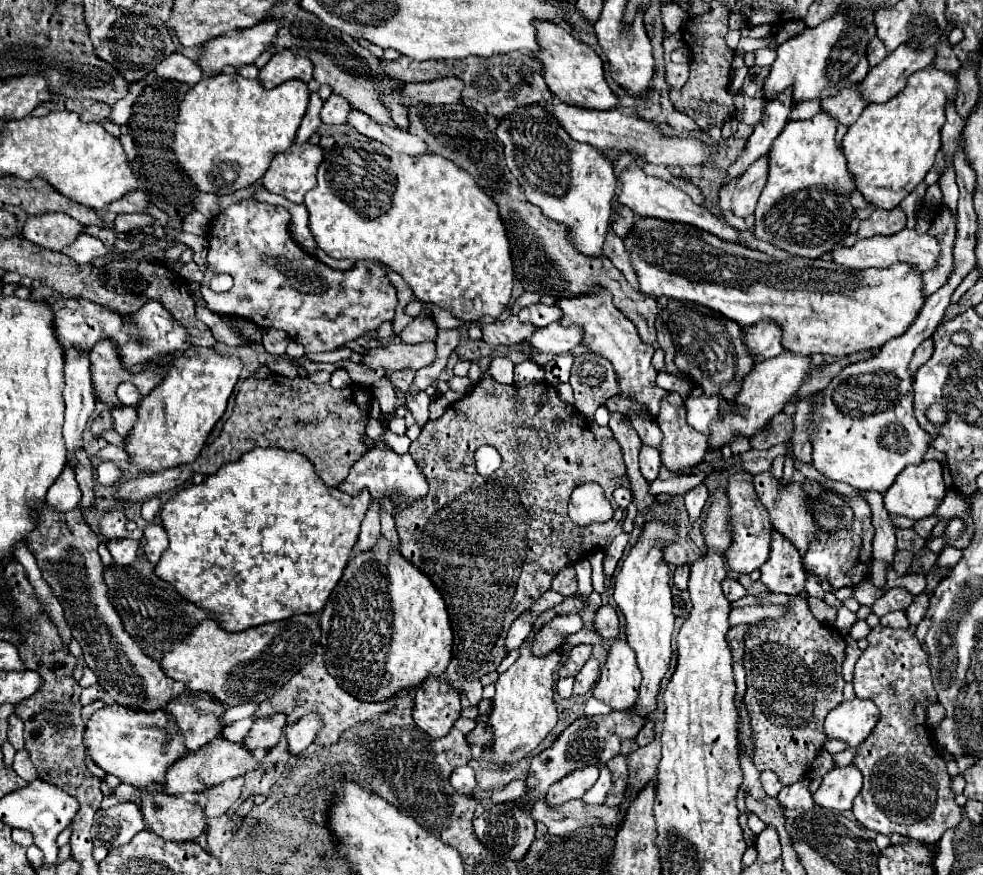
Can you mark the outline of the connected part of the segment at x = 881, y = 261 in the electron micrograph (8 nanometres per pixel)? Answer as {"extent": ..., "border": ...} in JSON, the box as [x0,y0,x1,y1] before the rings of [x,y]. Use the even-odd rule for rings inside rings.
{"extent":[832,228,940,272],"border":[[[904,228],[892,236],[872,236],[872,238],[866,238],[866,240],[858,240],[852,248],[834,248],[832,250],[832,256],[834,256],[834,262],[844,266],[844,268],[850,268],[850,270],[860,270],[860,268],[888,268],[892,264],[898,264],[898,262],[908,262],[908,264],[914,264],[920,272],[926,272],[926,270],[932,270],[936,268],[938,264],[938,258],[940,258],[940,240],[932,234],[918,234],[914,228]]]}

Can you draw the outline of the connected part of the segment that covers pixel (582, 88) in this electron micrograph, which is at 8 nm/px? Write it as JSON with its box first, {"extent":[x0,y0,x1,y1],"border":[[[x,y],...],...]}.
{"extent":[536,22,618,110],"border":[[[542,22],[542,26],[538,26],[538,42],[542,42],[542,54],[536,54],[544,64],[542,76],[560,102],[592,110],[614,110],[618,106],[618,96],[610,90],[604,76],[604,62],[588,44],[552,22]]]}

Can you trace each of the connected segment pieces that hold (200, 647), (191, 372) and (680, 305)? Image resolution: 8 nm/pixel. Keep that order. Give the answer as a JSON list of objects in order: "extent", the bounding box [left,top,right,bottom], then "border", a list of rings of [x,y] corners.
[{"extent":[162,614,320,706],"border":[[[312,614],[292,616],[274,624],[248,628],[244,632],[226,632],[208,618],[190,634],[188,642],[174,644],[162,658],[162,670],[186,684],[192,692],[208,692],[228,706],[246,702],[264,702],[274,696],[302,666],[312,662],[320,646],[320,620]]]},{"extent":[126,346,242,472],"border":[[[190,346],[174,358],[168,376],[138,406],[140,420],[126,438],[126,452],[140,472],[160,472],[194,462],[214,424],[222,418],[228,398],[242,372],[238,356],[218,354],[214,348]]]},{"extent":[666,300,756,408],"border":[[[668,300],[666,306],[668,322],[666,328],[676,346],[676,368],[690,376],[706,396],[722,396],[724,402],[734,408],[736,394],[742,390],[744,378],[752,372],[756,356],[744,344],[744,328],[734,320],[724,318],[722,314],[694,302]]]}]

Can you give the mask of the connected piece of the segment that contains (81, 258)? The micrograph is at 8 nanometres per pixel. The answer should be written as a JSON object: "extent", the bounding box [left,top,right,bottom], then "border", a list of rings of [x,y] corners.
{"extent":[62,234,116,264],"border":[[[82,234],[82,236],[78,236],[78,240],[70,248],[62,250],[62,254],[74,258],[80,264],[88,264],[98,256],[114,256],[116,250],[108,248],[100,238],[94,238],[90,234]]]}

